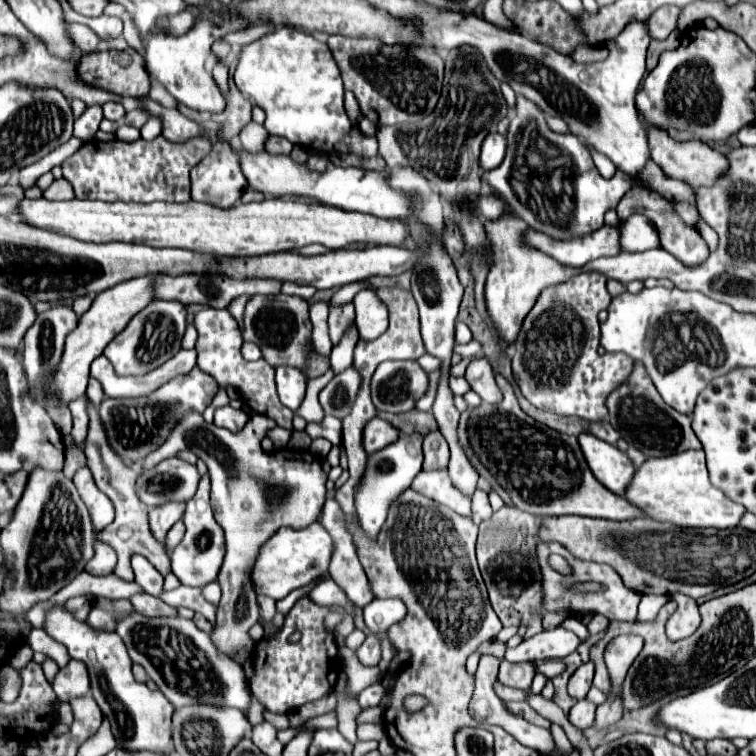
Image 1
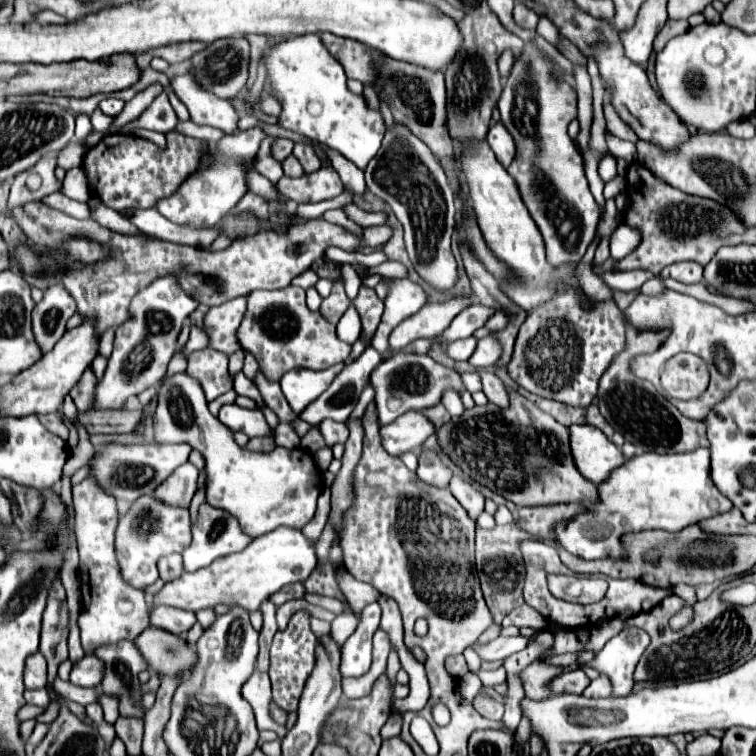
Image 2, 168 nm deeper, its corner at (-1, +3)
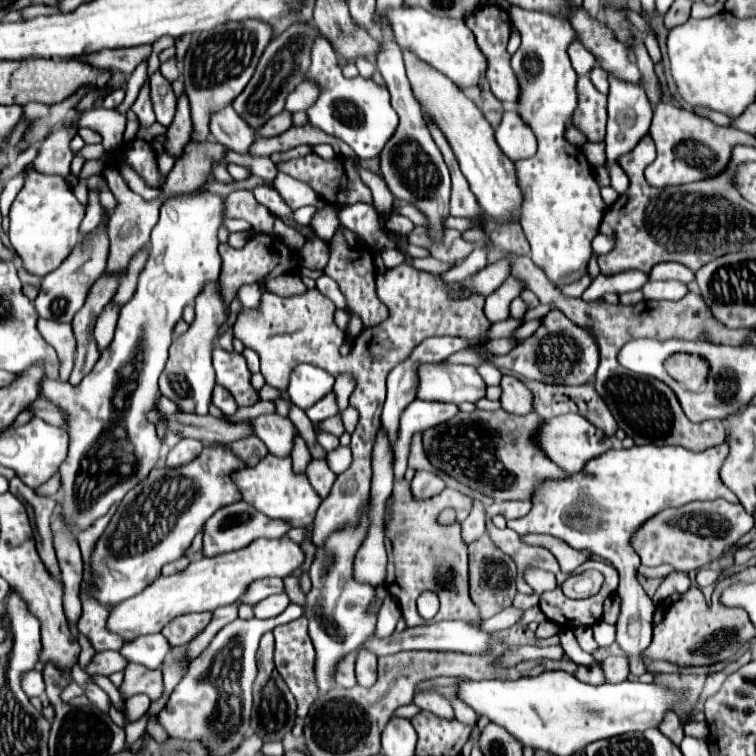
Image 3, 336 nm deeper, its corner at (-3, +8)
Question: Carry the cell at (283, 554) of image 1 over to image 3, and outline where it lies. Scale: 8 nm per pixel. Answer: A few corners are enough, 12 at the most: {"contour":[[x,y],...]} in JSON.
{"contour":[[289,535],[191,561],[115,605],[125,641],[213,611],[305,561]]}

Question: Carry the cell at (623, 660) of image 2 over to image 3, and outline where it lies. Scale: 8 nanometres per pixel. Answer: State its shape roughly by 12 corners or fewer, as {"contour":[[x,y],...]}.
{"contour":[[727,445],[611,449],[543,483],[519,535],[547,533],[619,571],[617,645],[643,675],[655,605],[633,533],[736,495]]}

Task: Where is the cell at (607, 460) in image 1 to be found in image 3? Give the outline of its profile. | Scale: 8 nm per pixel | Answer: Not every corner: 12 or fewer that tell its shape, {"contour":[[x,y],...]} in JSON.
{"contour":[[583,415],[545,421],[539,445],[567,473],[613,449]]}

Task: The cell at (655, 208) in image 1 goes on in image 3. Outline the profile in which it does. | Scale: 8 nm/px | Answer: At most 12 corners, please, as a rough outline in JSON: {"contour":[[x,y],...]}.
{"contour":[[659,263],[649,273],[651,281],[677,279],[689,283],[695,271],[681,263]]}

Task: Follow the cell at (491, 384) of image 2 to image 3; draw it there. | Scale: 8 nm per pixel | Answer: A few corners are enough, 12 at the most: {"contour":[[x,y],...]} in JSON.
{"contour":[[511,377],[501,379],[501,407],[513,415],[533,409],[531,391]]}

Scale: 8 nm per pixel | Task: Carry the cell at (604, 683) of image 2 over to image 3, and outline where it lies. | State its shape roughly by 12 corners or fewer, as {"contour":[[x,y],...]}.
{"contour":[[607,657],[601,663],[605,683],[629,677],[627,659]]}

